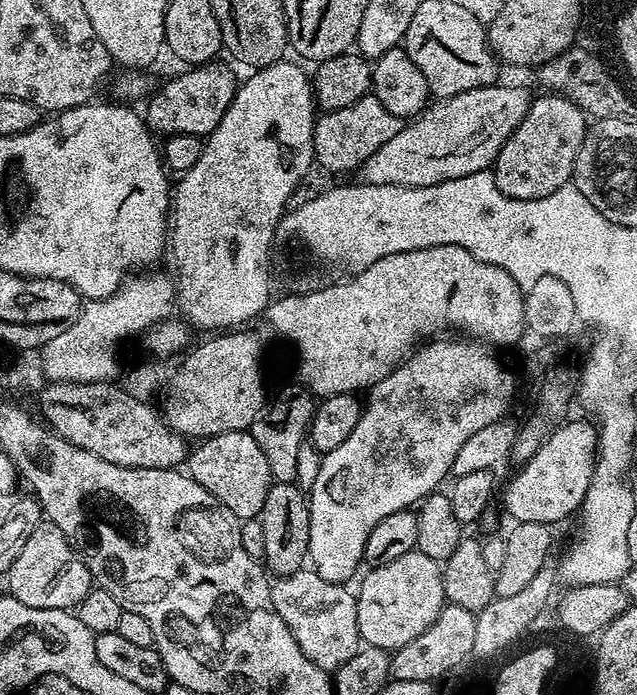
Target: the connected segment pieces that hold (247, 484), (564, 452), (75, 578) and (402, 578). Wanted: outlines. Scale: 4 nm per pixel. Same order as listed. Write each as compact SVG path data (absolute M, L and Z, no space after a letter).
M251 431L223 432L209 436L197 448L191 449L186 460L186 471L194 482L198 482L226 510L230 510L240 521L255 520L260 515L267 491L274 483L266 457L258 450Z
M572 420L561 423L548 433L543 446L530 458L527 464L519 469L516 480L512 480L504 488L504 508L513 517L515 523L538 522L556 526L559 520L572 517L580 510L586 498L586 490L592 481L592 470L597 456L597 429L592 428L584 420Z
M42 522L26 538L26 546L18 550L18 558L6 573L11 599L22 602L24 608L38 610L72 610L86 598L94 586L90 570L70 546L70 542L53 524Z
M413 550L367 570L360 590L355 593L358 630L367 647L395 650L406 646L406 642L428 629L443 610L446 599L441 561Z

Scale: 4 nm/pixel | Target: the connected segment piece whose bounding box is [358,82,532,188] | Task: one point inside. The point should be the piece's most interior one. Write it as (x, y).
(455, 136)

